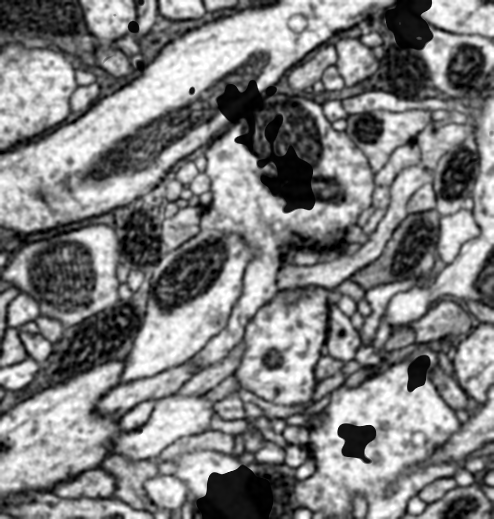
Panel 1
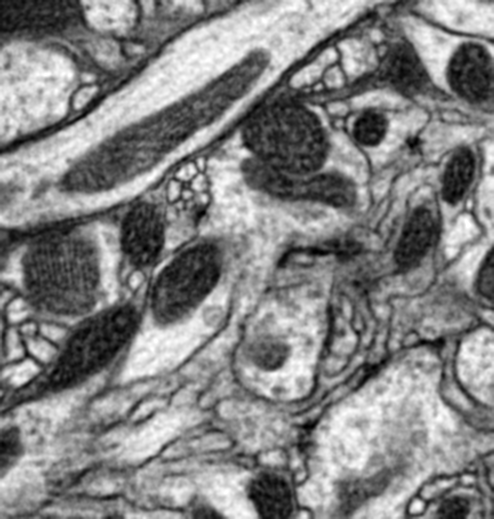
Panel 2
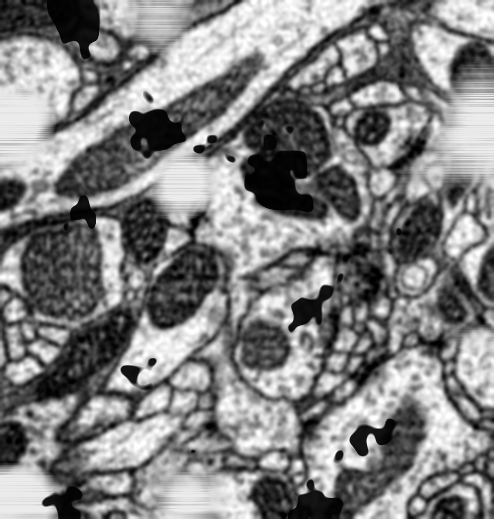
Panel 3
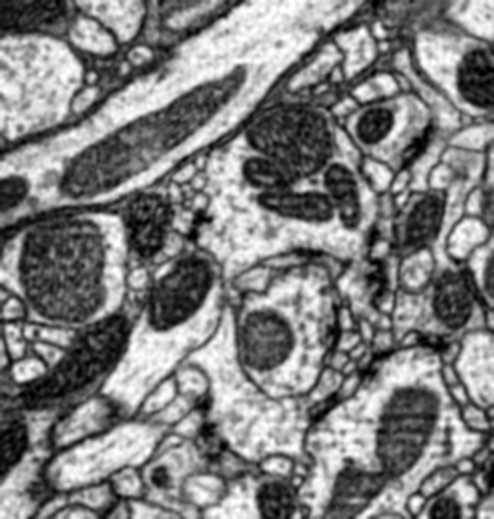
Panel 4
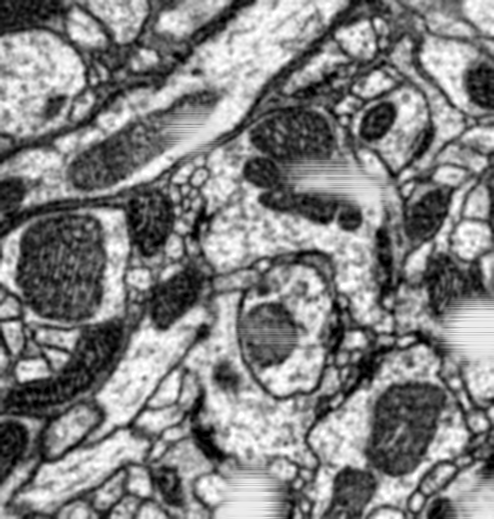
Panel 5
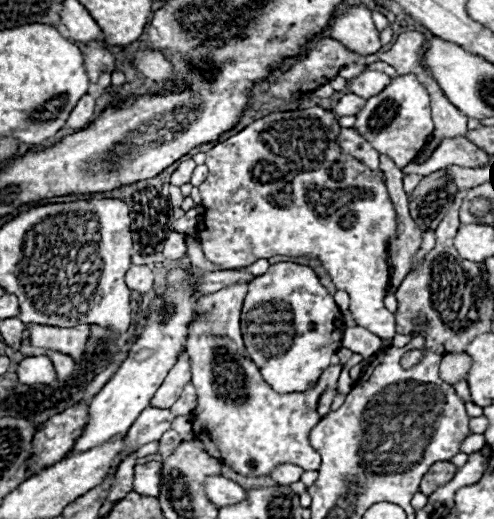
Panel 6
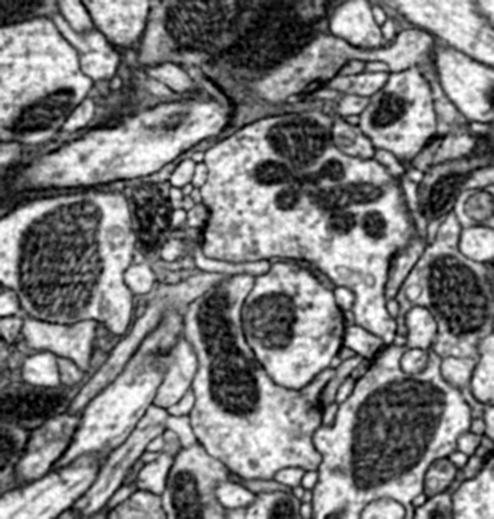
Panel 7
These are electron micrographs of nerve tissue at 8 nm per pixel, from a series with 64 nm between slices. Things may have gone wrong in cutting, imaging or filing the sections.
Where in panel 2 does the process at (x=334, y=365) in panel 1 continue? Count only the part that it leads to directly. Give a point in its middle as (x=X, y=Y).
(x=331, y=365)

